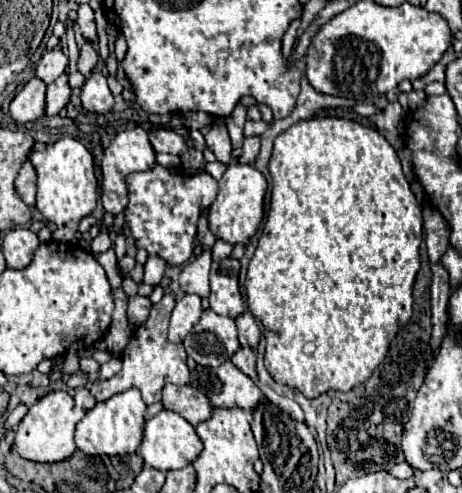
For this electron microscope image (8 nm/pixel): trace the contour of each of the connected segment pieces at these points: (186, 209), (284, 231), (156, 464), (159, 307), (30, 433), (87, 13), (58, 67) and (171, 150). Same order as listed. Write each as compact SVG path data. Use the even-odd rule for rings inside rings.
M157 164L153 170L131 174L127 178L127 186L129 186L129 206L125 210L125 222L127 222L133 238L137 240L137 246L145 248L149 254L159 254L165 262L171 262L171 264L183 264L185 260L189 260L189 256L193 252L193 244L195 244L197 220L199 220L201 212L207 206L211 206L211 202L215 200L217 180L211 174L203 172L203 174L197 174L195 184L187 184L183 174L173 174L171 170Z
M345 118L295 122L275 138L267 170L273 186L271 204L245 278L249 312L261 320L267 334L265 366L275 382L297 388L307 398L327 390L351 390L385 360L393 334L411 318L411 290L419 272L421 206L387 138Z
M161 410L157 416L153 416L151 420L145 422L145 434L143 434L143 442L139 446L139 456L143 458L143 462L147 466L157 468L161 472L179 470L179 468L185 468L187 464L191 464L199 456L201 450L203 450L203 442L197 436L195 428L177 412Z
M165 294L158 304L153 304L151 314L145 324L139 328L139 338L137 330L133 332L133 338L129 340L127 348L123 350L123 370L109 378L109 380L99 380L97 388L93 392L95 400L107 400L113 394L125 392L129 388L139 388L143 394L145 404L153 404L161 400L161 390L167 382L171 384L191 384L191 370L187 368L187 354L183 346L171 346L167 340L167 328L169 328L169 318L175 307L175 301L169 294Z
M53 392L37 400L33 406L29 406L29 412L21 420L17 434L15 434L15 446L17 452L33 462L61 462L69 458L77 446L73 440L77 422L85 416L81 408L75 406L73 398L67 392Z
M81 4L79 6L79 10L77 10L77 26L79 26L79 32L83 34L85 40L91 40L91 42L97 40L93 10L91 10L89 4Z
M53 48L41 58L35 74L45 84L51 84L57 76L61 76L65 72L65 68L67 68L67 56L61 52L61 48Z
M151 130L149 140L155 148L155 152L167 152L167 154L183 154L187 150L187 144L183 136L175 134L173 130Z

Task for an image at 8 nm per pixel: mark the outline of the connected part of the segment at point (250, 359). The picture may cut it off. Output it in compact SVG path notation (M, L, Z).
M239 348L237 354L231 358L231 362L241 370L245 372L251 380L257 380L257 370L255 370L255 352L253 348Z

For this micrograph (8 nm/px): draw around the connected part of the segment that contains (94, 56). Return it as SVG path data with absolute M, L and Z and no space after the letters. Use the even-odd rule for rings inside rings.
M85 42L85 44L81 46L81 54L79 54L79 62L77 62L79 72L87 78L87 76L91 74L91 70L97 66L97 60L99 60L97 50L93 48L91 42Z

